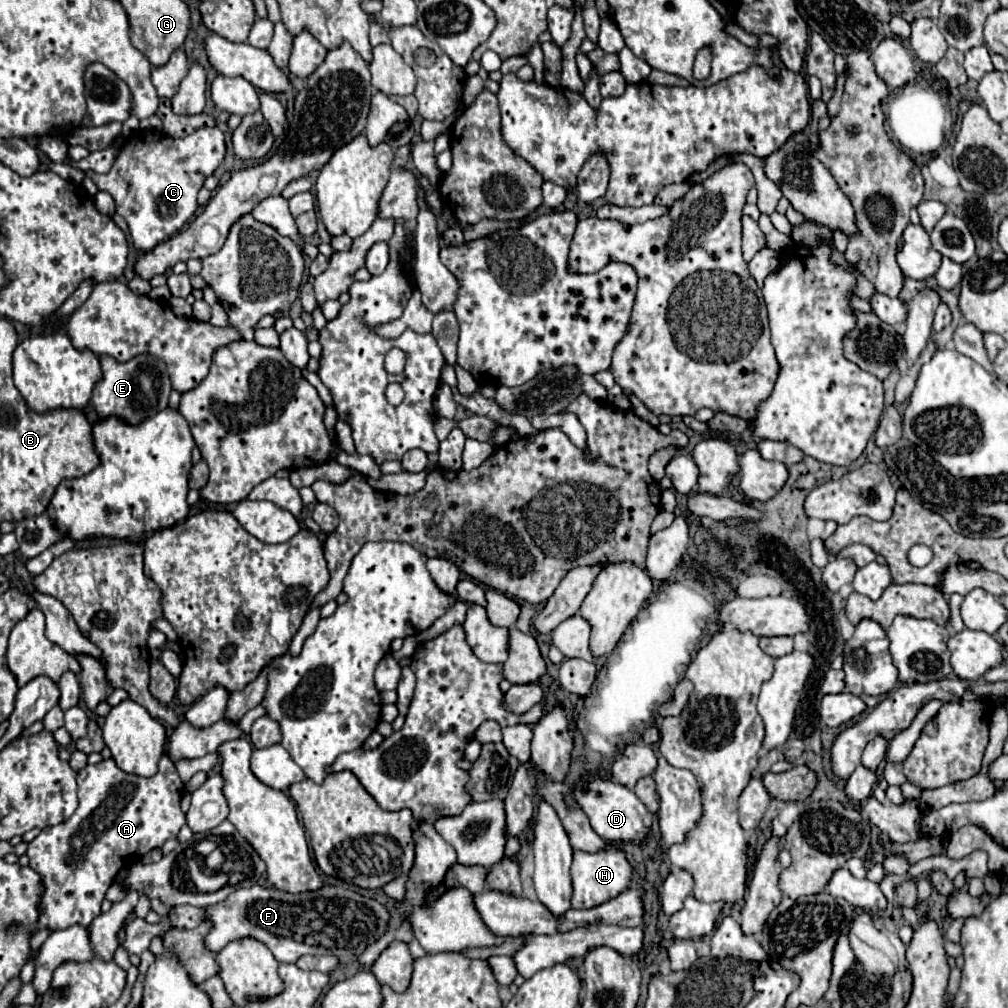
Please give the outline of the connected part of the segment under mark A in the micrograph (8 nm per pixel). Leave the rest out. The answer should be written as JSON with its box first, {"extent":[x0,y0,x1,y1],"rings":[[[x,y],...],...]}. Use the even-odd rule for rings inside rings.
{"extent":[27,757,185,933],"rings":[[[161,757],[159,771],[145,779],[139,775],[129,775],[121,771],[113,759],[101,761],[97,765],[87,765],[77,773],[79,783],[79,807],[77,811],[63,823],[43,829],[27,849],[29,867],[41,875],[43,895],[39,905],[39,917],[33,927],[33,933],[49,929],[49,931],[61,931],[71,925],[87,927],[99,913],[101,913],[101,901],[105,899],[105,891],[113,883],[115,875],[127,867],[131,861],[139,861],[143,855],[147,855],[151,849],[161,847],[169,837],[175,837],[185,823],[185,815],[181,813],[179,799],[185,791],[185,785],[181,783],[175,765],[169,761],[169,757]]]}

